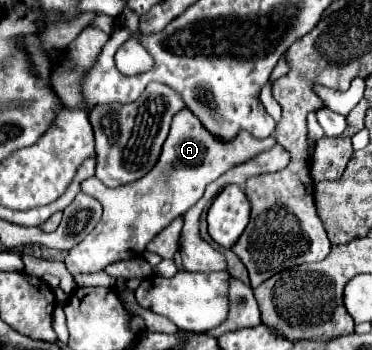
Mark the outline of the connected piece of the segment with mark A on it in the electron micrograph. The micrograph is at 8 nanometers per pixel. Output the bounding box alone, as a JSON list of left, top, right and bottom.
[65,109,275,275]

